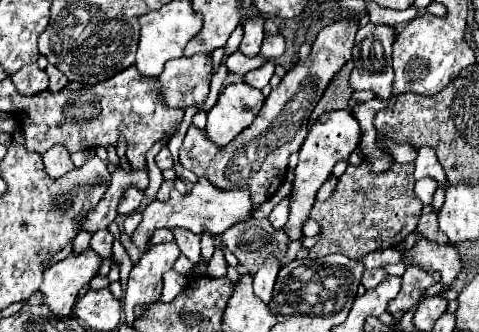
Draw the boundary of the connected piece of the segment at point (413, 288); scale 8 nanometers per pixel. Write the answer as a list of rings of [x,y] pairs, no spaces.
[[[409,266],[403,274],[403,286],[401,292],[397,294],[395,300],[389,302],[389,313],[395,314],[396,312],[409,312],[415,304],[421,302],[425,290],[433,284],[439,282],[439,274],[429,274],[417,266]]]

